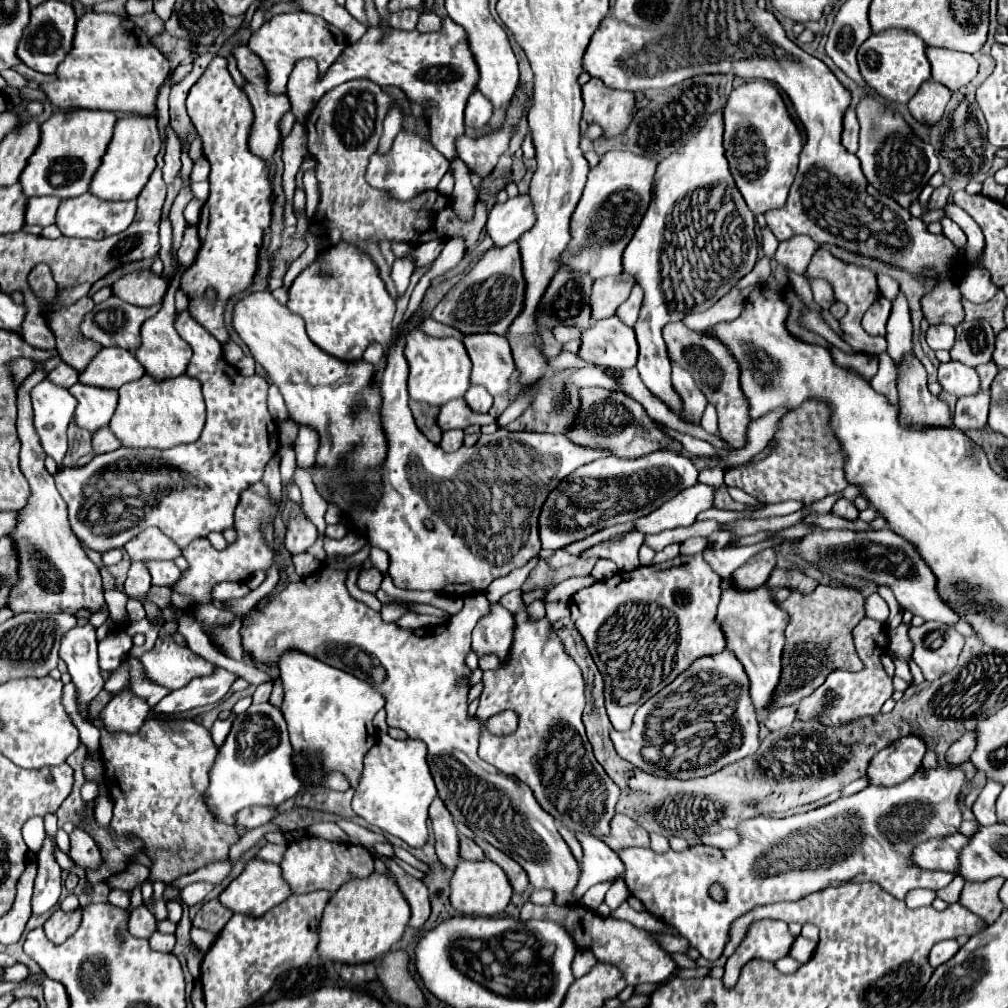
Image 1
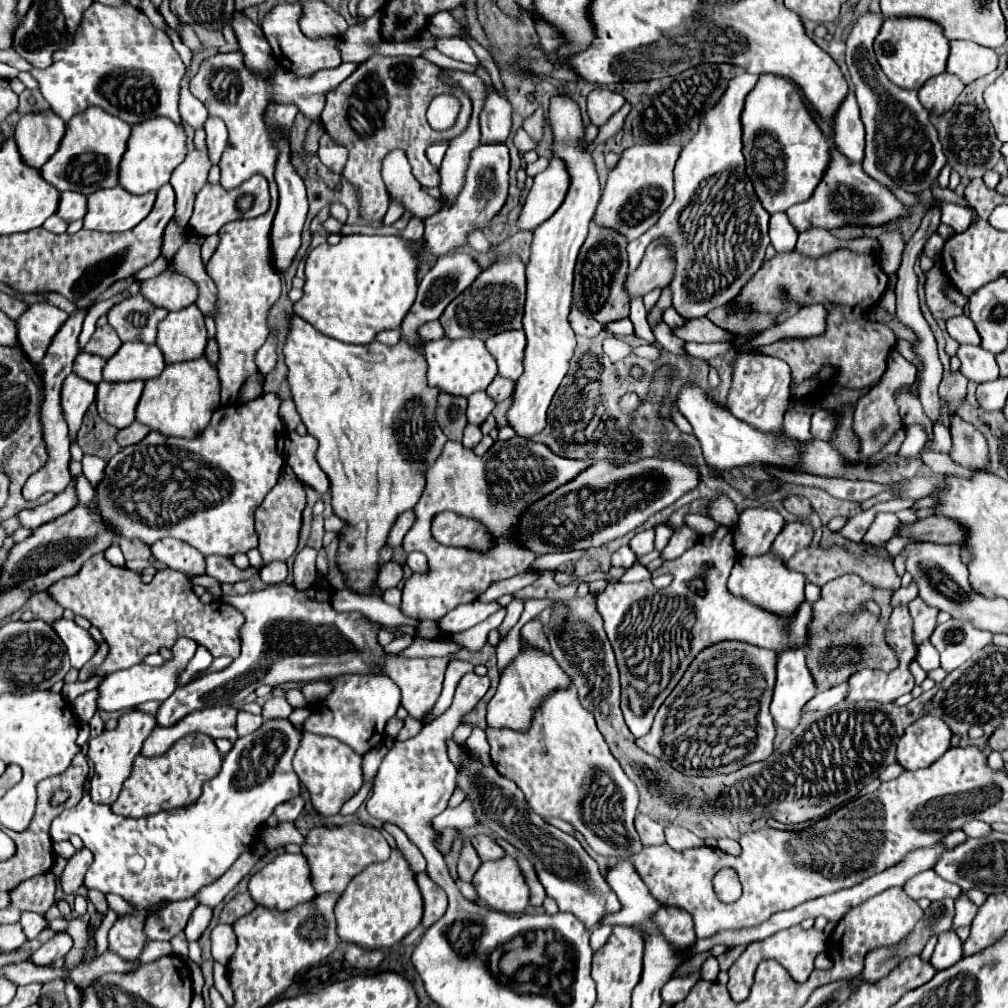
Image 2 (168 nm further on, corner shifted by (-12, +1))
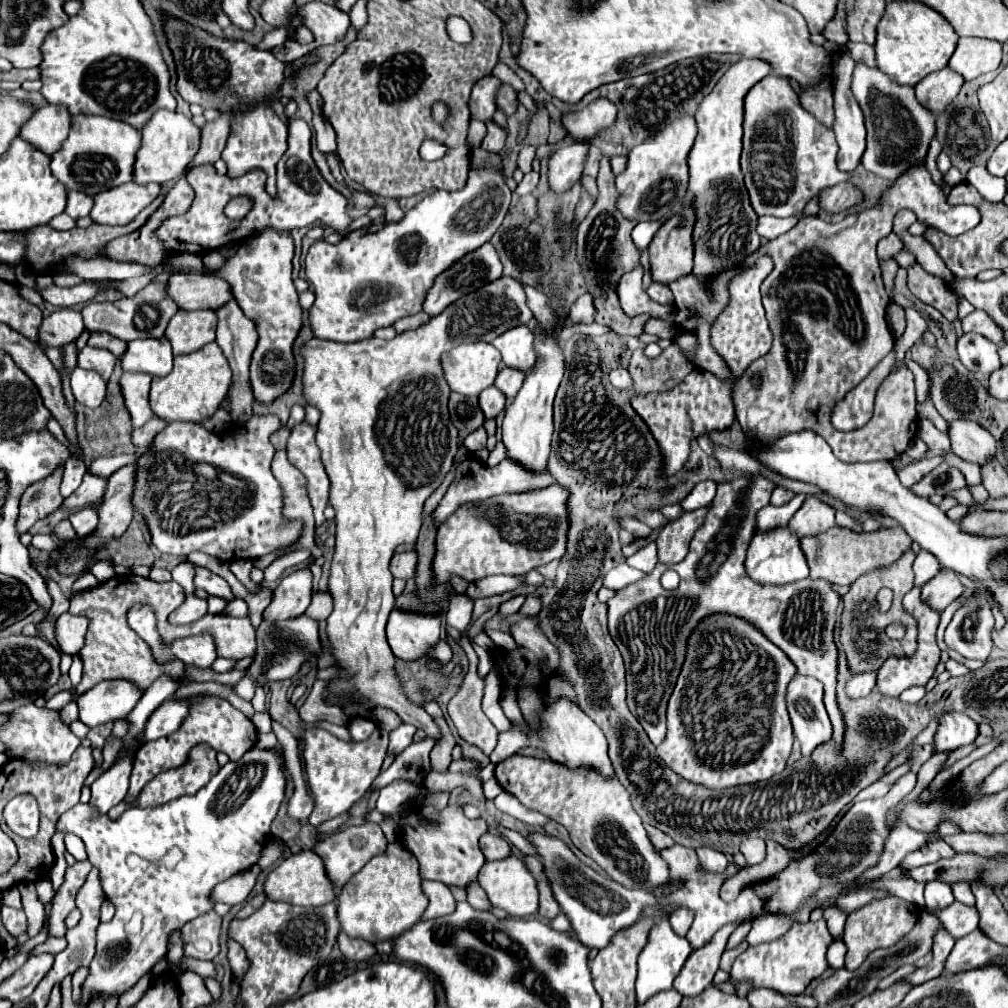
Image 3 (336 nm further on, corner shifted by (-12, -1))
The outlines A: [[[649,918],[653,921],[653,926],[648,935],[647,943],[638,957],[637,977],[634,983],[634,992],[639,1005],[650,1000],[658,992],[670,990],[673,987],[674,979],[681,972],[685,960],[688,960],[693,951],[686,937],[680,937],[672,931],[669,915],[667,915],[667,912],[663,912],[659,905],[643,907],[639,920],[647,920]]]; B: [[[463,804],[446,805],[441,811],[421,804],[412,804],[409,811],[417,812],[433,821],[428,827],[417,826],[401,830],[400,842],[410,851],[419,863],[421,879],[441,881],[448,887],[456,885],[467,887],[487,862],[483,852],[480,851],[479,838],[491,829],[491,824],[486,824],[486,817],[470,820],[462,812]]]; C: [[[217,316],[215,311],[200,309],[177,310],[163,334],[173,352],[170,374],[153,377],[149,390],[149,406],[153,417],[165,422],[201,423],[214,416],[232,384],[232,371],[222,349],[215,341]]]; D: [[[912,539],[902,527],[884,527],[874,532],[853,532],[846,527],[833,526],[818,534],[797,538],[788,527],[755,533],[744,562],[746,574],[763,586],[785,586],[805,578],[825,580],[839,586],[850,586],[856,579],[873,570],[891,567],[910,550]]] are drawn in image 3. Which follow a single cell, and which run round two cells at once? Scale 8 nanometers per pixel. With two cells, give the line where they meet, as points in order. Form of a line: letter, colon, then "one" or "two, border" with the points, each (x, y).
A: one
B: one
C: two, border (214, 341), (212, 340), (189, 353), (173, 357)
D: two, border (799, 539), (801, 552), (805, 557), (808, 567), (809, 577)

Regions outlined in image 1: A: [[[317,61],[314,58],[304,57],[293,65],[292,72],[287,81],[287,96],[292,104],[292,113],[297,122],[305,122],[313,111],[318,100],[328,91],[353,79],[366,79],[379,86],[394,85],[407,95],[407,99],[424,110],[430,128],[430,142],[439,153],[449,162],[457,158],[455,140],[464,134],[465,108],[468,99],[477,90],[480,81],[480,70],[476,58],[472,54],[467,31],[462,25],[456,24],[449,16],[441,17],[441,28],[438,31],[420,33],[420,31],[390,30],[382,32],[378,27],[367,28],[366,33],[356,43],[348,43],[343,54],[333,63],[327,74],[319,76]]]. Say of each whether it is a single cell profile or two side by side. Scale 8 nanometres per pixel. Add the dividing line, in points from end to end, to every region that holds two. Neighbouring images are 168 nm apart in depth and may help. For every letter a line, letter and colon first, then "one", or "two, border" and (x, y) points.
A: one

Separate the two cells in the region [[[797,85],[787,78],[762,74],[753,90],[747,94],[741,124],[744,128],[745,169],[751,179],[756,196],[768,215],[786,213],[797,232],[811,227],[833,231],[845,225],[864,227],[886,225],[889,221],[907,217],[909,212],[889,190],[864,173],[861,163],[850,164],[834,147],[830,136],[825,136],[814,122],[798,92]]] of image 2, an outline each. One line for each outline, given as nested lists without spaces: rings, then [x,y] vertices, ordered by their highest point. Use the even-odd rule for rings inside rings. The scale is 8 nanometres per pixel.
[[[759,75],[756,86],[747,94],[741,115],[745,169],[768,215],[785,213],[791,206],[808,200],[832,161],[833,142],[814,122],[797,88],[782,76]]]
[[[832,149],[832,161],[812,196],[786,210],[790,223],[797,232],[804,232],[811,227],[822,227],[833,231],[845,225],[864,227],[886,225],[889,221],[907,217],[909,212],[898,198],[889,190],[889,186],[882,185],[864,173],[861,163],[850,164],[846,158]]]

